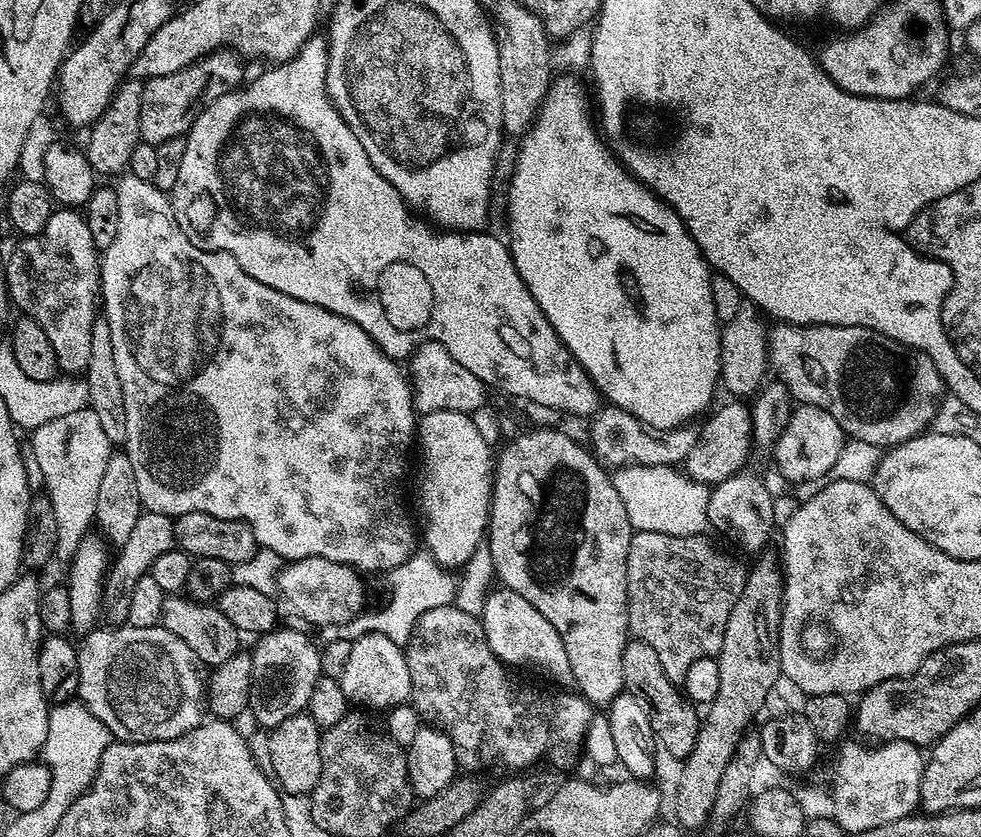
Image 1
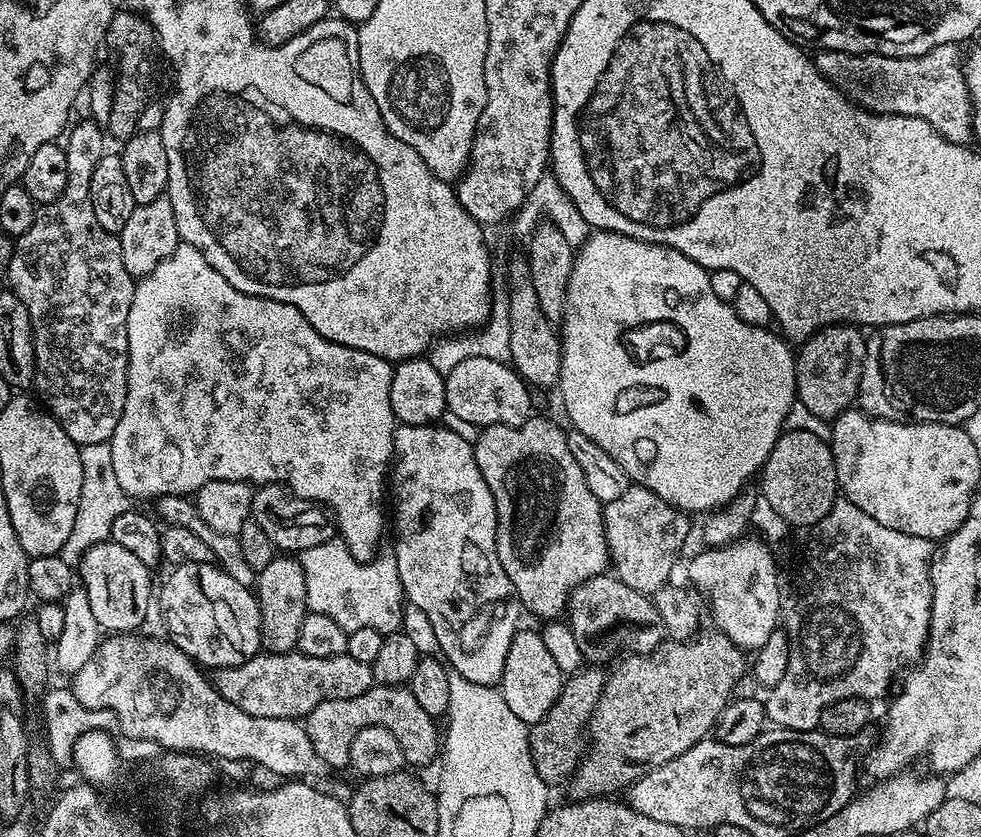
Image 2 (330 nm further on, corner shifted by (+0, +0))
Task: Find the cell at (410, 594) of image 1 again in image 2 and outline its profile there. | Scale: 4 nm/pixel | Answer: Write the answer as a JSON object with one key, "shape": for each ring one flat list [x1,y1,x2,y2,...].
{"shape":[[334,538,299,553,298,559,306,574,306,598,309,612,334,618,347,633,363,628,379,632,399,633,406,597,402,578,398,578,398,562,391,551,384,550,365,562,355,560,343,540]]}

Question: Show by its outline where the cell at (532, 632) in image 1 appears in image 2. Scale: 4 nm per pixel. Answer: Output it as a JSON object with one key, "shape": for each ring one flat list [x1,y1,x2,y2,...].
{"shape":[[521,629,512,639,510,650,507,652,506,666,503,667,500,691,503,700,514,714,518,715,525,724,531,726,540,721,557,700,563,688,564,674,558,670,554,658,537,631]]}

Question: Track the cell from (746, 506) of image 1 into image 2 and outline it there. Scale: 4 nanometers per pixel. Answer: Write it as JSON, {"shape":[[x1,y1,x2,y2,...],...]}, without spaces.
{"shape":[[739,538,720,547,707,547,696,558,687,561,687,583,708,599,712,620,716,623,713,625,719,632,726,634,726,638,739,648,755,650,781,623,782,595,776,560,771,552,773,549,763,539,746,539]]}

